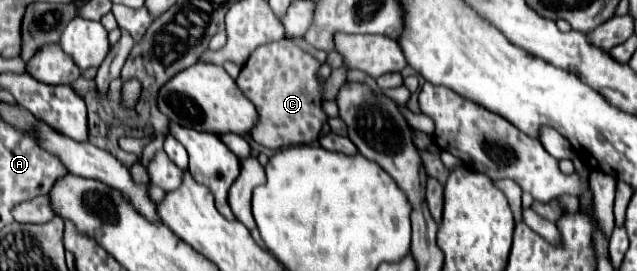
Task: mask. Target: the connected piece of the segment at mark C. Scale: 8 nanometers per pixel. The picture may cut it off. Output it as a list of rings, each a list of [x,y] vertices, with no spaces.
[[[285,36],[282,40],[258,46],[250,58],[246,60],[240,76],[236,78],[238,88],[244,92],[248,100],[252,100],[258,122],[252,128],[254,142],[278,150],[294,144],[310,144],[318,140],[320,130],[326,122],[326,114],[322,112],[322,82],[316,72],[320,62],[302,52]]]

